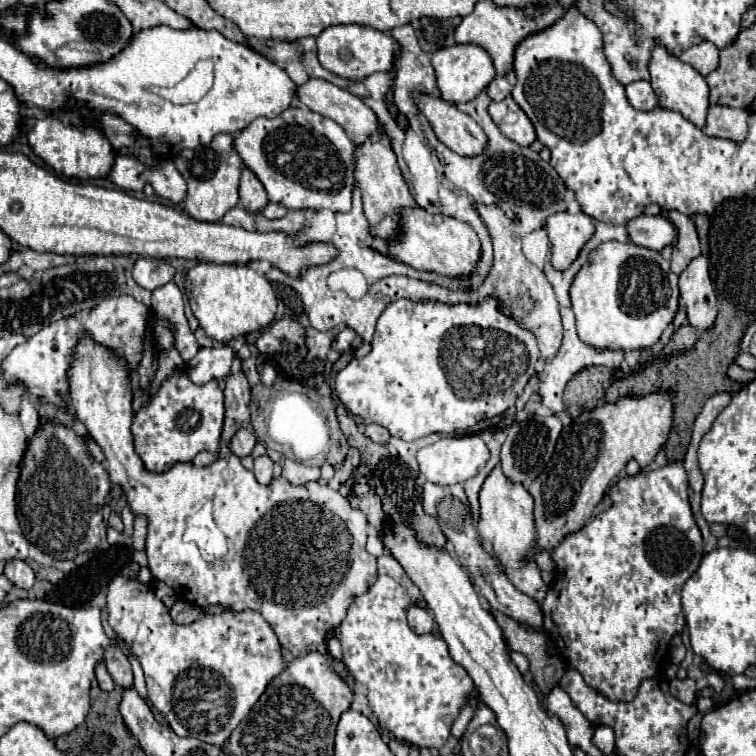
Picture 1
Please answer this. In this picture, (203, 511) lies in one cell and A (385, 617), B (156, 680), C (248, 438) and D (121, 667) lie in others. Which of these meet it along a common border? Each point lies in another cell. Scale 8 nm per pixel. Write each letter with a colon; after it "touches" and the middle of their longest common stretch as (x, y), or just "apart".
A: touches (354, 600)
B: touches (265, 620)
C: touches (230, 442)
D: apart

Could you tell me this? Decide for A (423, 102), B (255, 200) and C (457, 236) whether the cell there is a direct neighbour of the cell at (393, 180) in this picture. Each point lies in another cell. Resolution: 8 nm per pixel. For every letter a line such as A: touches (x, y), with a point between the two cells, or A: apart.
A: apart
B: apart
C: touches (396, 219)

